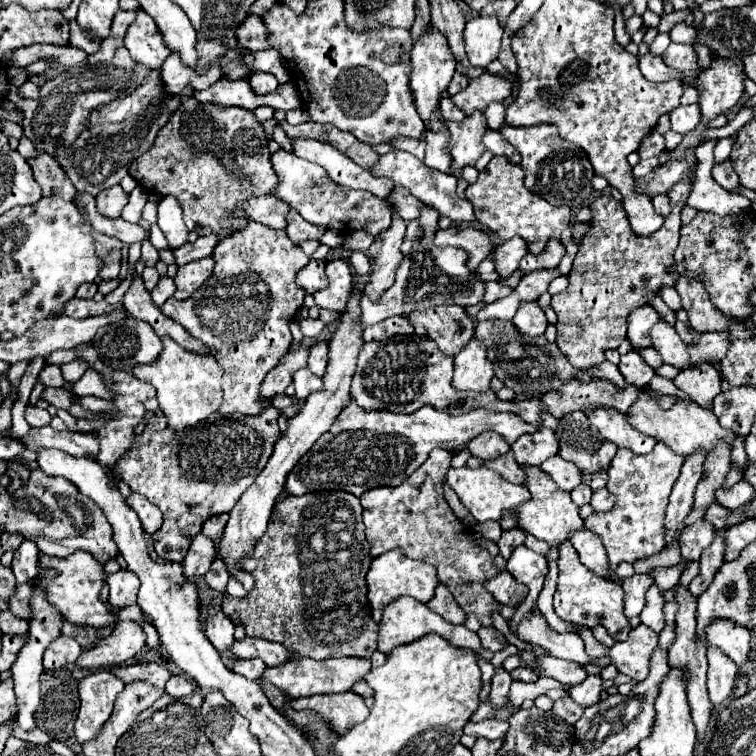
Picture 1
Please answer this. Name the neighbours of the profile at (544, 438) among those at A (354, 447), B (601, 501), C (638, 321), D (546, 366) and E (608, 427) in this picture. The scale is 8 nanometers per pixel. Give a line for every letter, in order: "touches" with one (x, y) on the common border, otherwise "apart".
A: touches (525, 433)
B: apart
C: apart
D: apart
E: apart

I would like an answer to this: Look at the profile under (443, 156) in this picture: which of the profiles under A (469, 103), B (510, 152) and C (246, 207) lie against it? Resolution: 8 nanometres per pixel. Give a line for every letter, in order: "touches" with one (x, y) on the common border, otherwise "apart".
A: apart
B: apart
C: apart

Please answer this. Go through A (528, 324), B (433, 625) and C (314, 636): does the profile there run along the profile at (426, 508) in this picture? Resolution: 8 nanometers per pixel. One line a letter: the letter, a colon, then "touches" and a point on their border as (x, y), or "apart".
A: apart
B: touches (469, 628)
C: touches (364, 527)

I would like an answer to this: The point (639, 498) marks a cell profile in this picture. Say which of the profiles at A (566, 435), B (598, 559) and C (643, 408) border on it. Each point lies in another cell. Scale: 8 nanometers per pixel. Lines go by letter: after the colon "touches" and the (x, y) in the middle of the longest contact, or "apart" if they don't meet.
A: touches (612, 459)
B: touches (603, 546)
C: touches (671, 448)

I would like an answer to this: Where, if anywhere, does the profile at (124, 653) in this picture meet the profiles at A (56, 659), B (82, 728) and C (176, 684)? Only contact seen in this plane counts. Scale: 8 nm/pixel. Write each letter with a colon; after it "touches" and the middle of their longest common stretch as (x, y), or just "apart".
A: touches (77, 656)
B: touches (102, 668)
C: apart

